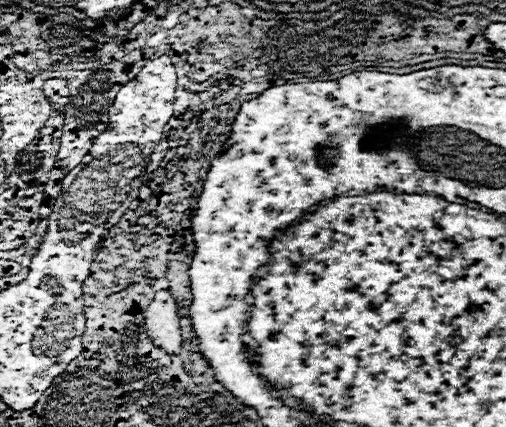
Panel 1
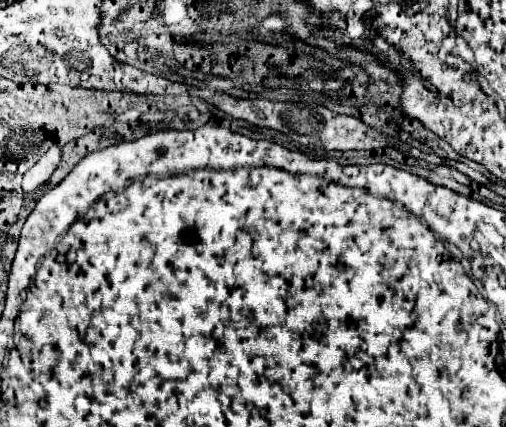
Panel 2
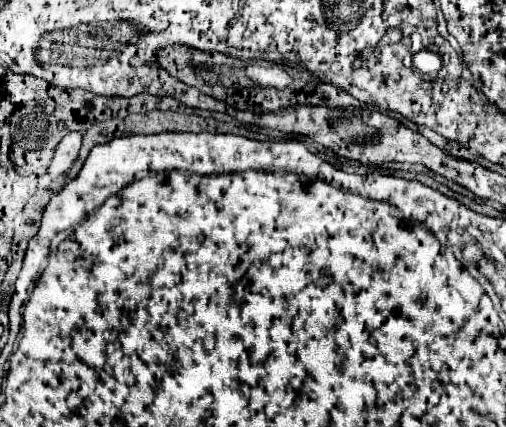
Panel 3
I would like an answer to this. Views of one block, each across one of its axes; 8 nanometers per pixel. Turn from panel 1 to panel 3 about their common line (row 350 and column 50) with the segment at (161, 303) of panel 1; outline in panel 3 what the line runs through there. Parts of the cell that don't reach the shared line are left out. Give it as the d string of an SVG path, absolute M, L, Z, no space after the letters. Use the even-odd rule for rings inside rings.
M70 132L70 134L66 134L62 138L62 142L56 148L54 160L52 160L50 168L48 168L50 178L58 178L58 176L62 176L62 174L68 172L68 168L72 166L72 162L78 158L80 146L82 146L82 134L80 132Z

